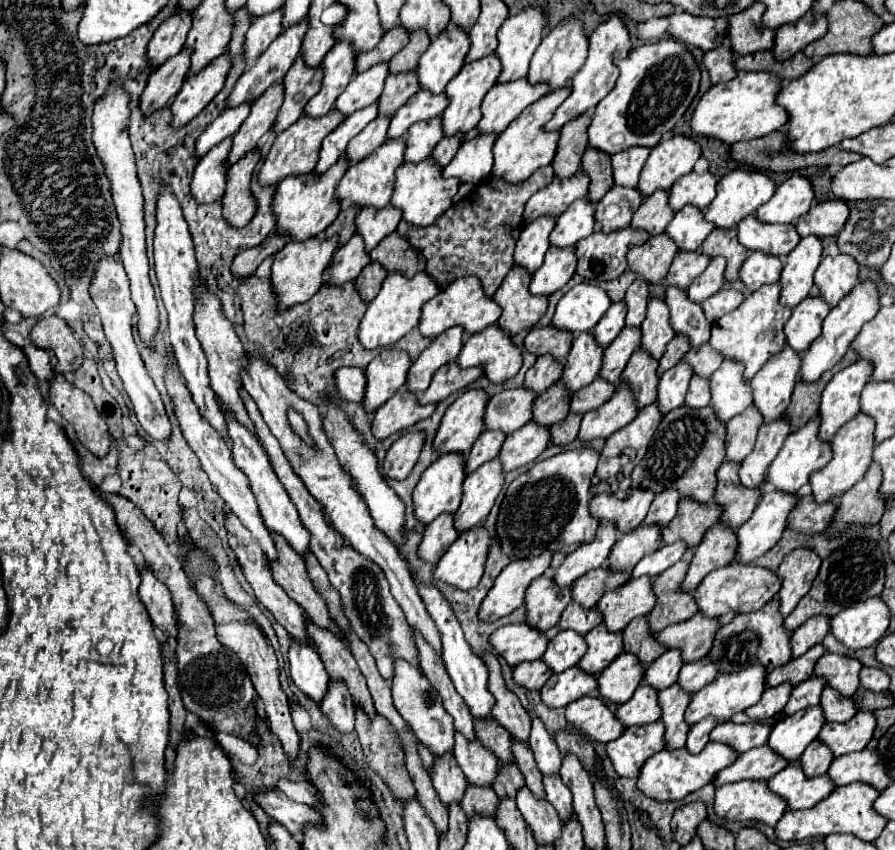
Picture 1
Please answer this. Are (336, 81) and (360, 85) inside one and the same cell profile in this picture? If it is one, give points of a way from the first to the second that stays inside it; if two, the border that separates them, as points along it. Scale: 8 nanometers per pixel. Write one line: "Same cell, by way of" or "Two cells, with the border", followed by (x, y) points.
Two cells, with the border (334, 107), (337, 98), (339, 98), (339, 96), (345, 91), (345, 88), (347, 88), (347, 84), (351, 82), (353, 76), (355, 76), (356, 73)

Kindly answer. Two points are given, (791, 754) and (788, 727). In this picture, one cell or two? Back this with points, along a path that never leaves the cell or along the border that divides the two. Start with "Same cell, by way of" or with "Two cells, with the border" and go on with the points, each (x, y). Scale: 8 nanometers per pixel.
Same cell, by way of (789, 741)

